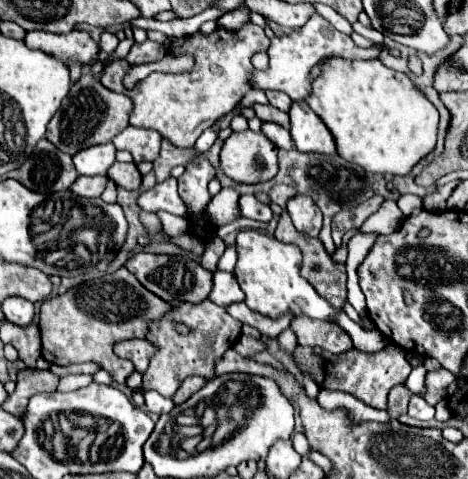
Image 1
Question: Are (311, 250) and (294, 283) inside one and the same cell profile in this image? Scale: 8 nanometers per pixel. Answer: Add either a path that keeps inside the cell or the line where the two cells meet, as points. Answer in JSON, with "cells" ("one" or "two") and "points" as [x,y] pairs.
{"cells":"two","points":[[273,237],[280,242],[294,244],[294,246],[299,248],[303,256],[301,275],[335,309],[343,311]]}

